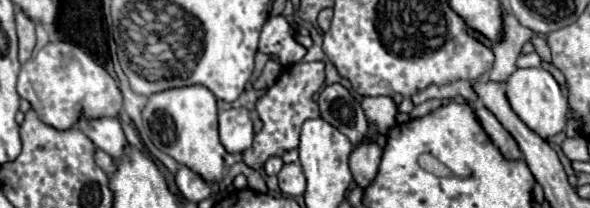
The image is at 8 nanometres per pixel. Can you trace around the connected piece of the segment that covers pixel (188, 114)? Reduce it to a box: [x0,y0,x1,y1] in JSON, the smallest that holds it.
[142,86,224,184]

